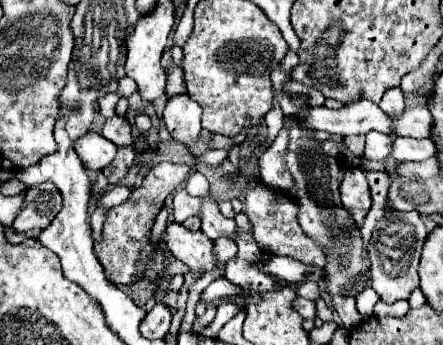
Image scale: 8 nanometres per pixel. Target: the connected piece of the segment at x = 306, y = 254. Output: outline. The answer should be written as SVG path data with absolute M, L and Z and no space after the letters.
M258 182L258 184L250 186L246 192L246 216L252 222L254 238L262 246L262 250L266 250L274 256L290 256L290 258L296 258L306 264L316 264L320 268L326 262L322 248L316 242L312 242L298 226L298 220L296 220L298 204L290 196L274 192L274 190L266 188L262 182Z

